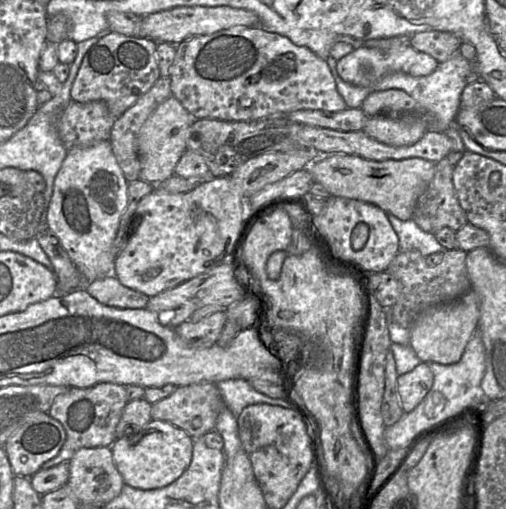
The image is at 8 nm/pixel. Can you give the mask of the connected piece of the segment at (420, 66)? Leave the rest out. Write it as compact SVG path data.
M409 44L395 46L389 50L360 46L337 61L337 71L344 81L356 86L368 87L390 72L403 72L413 77L427 76L436 70L438 64L432 56L415 50Z

